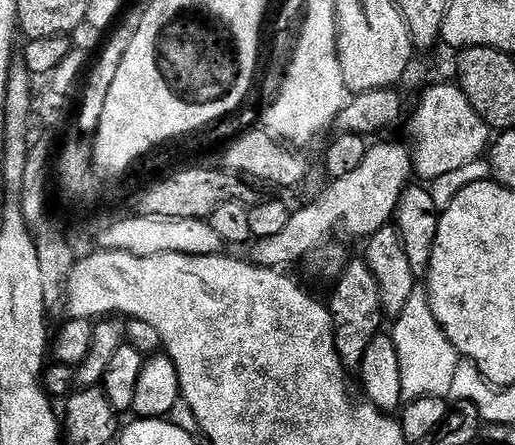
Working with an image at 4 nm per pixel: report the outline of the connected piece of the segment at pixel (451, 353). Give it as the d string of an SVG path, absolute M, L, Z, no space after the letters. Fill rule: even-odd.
M418 284L411 292L403 312L395 316L397 322L391 331L395 352L399 352L399 372L403 375L403 396L406 403L420 398L449 398L459 361L457 349L447 340L435 312L431 312L429 291Z

